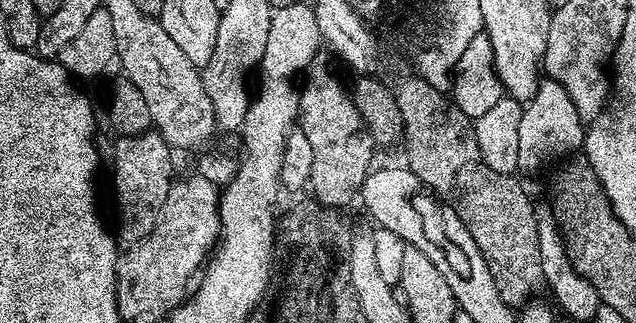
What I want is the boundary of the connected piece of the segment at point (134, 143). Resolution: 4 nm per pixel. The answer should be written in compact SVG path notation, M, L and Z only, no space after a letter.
M156 131L134 137L118 136L113 149L113 205L117 208L115 237L122 246L132 247L146 241L157 226L159 211L167 203L170 185L174 184L174 150Z

